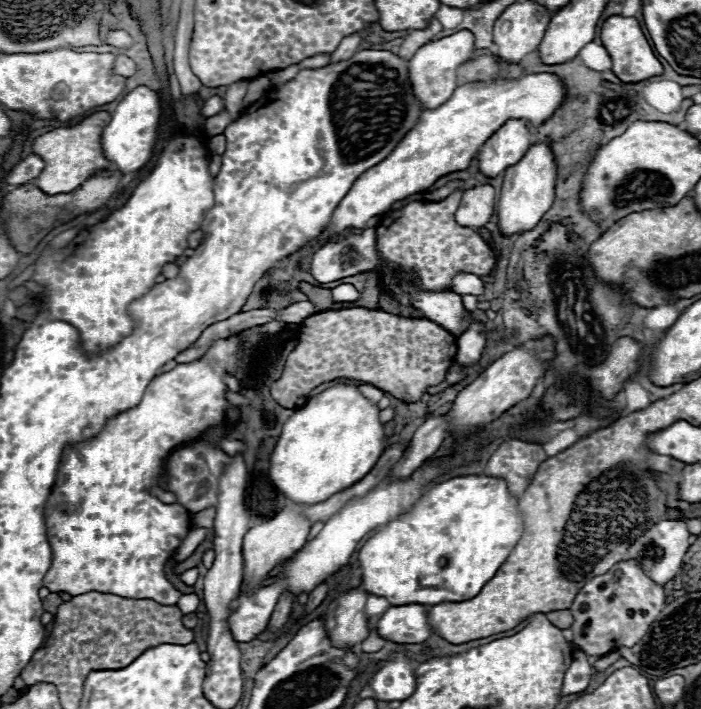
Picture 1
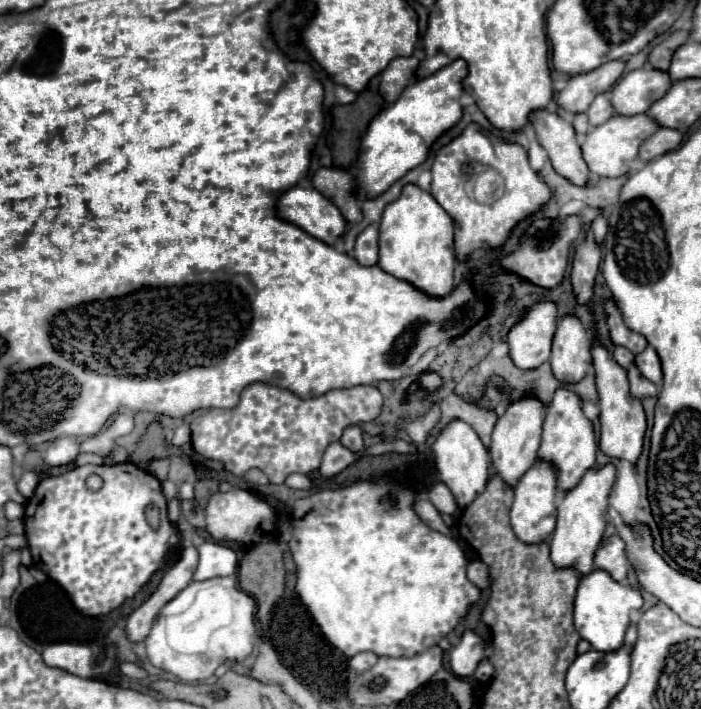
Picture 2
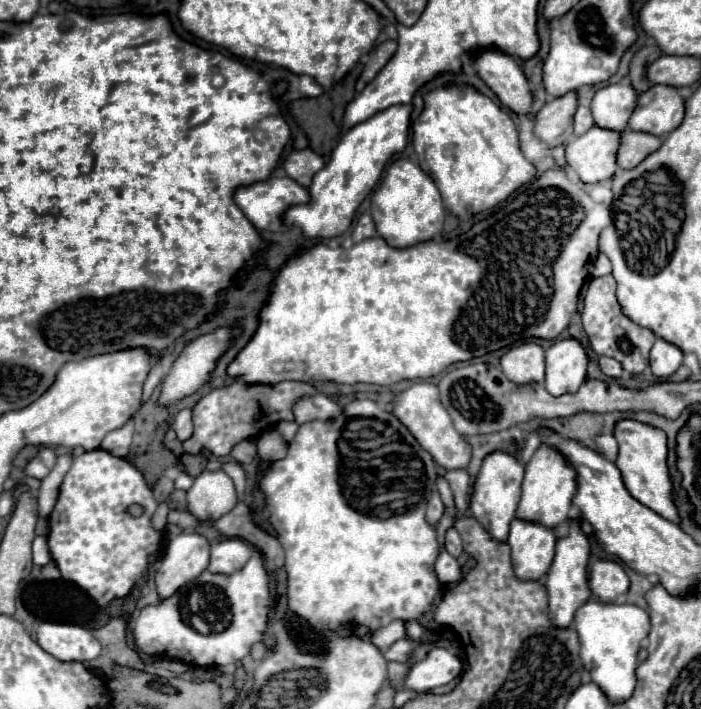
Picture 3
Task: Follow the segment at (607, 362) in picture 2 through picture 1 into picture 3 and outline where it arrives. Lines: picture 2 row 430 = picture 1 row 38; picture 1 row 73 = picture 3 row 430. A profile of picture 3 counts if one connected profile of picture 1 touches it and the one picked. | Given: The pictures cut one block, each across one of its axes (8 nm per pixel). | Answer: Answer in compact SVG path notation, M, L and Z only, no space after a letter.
M622 418L616 422L614 426L614 438L618 440L618 458L616 458L616 466L622 472L624 484L628 488L628 492L642 502L644 506L652 508L656 514L660 514L662 518L670 520L670 522L678 522L678 512L674 508L674 502L670 498L672 492L672 482L668 476L668 468L666 468L666 434L664 430L638 422L634 418Z

